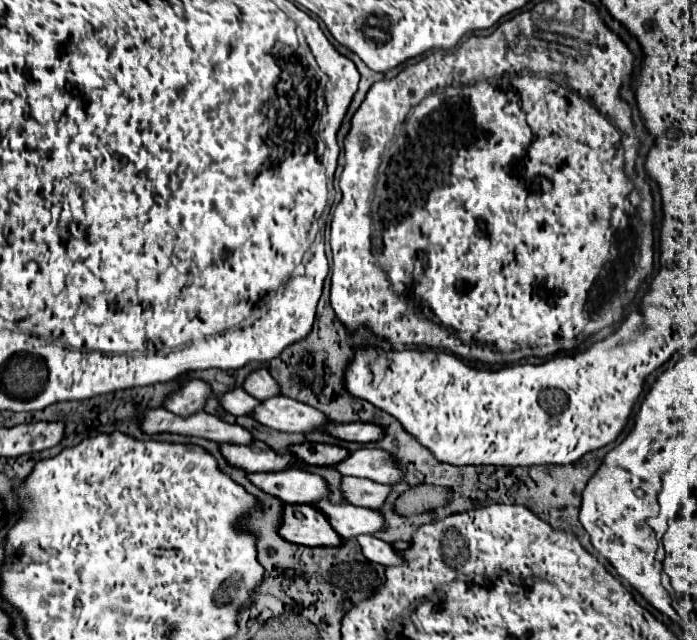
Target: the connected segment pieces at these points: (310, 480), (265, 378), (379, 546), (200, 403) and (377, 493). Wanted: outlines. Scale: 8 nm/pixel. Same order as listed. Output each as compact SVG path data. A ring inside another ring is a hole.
M297 468L283 472L249 474L249 478L261 490L281 498L287 504L317 504L331 494L331 488L323 476Z
M261 368L261 370L253 372L245 380L243 390L247 390L251 396L255 396L259 400L267 400L269 396L279 396L281 394L281 386L273 380L273 376L269 374L267 368Z
M359 536L357 538L361 544L361 550L365 554L367 560L383 564L383 566L395 566L395 564L403 564L403 556L399 554L399 550L393 548L393 544L377 538L377 536Z
M189 380L187 386L165 400L165 408L177 416L193 416L195 412L205 410L211 392L213 390L205 380Z
M343 476L343 494L349 504L365 508L381 508L391 494L391 484L377 484L375 480L361 480Z

